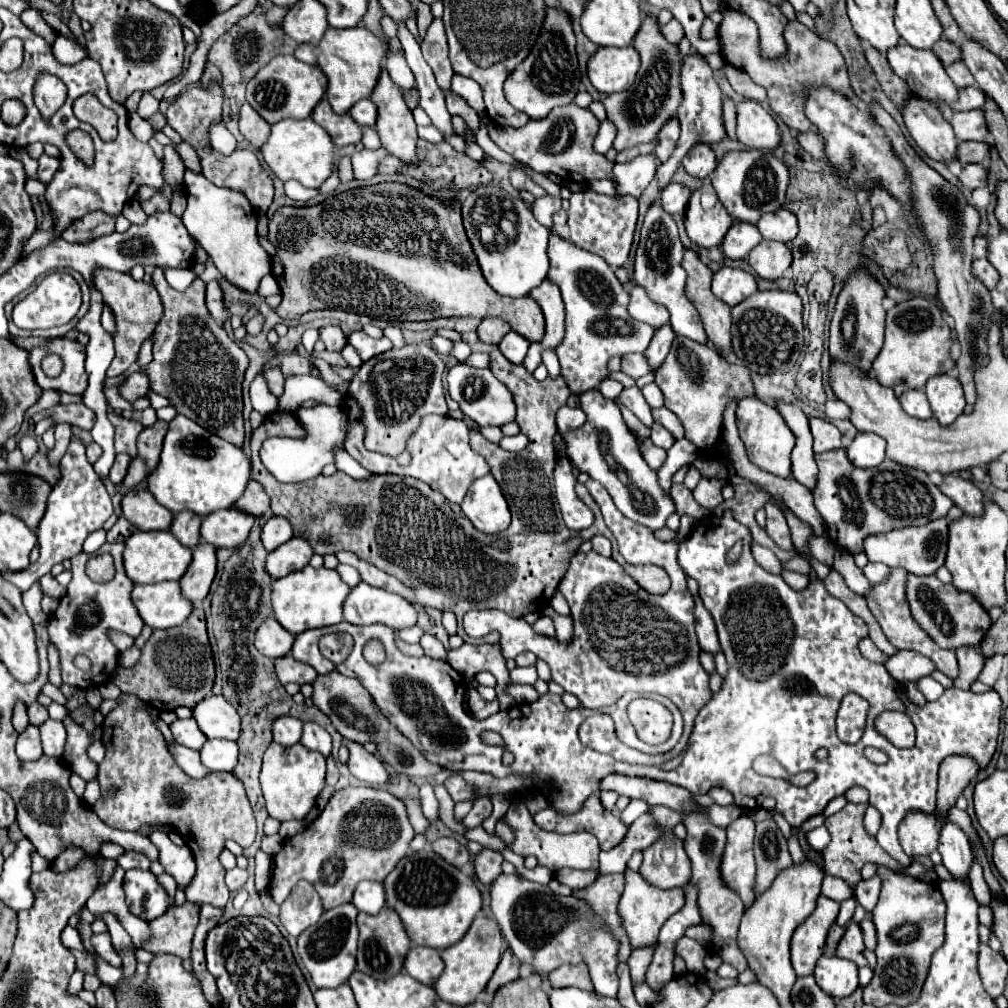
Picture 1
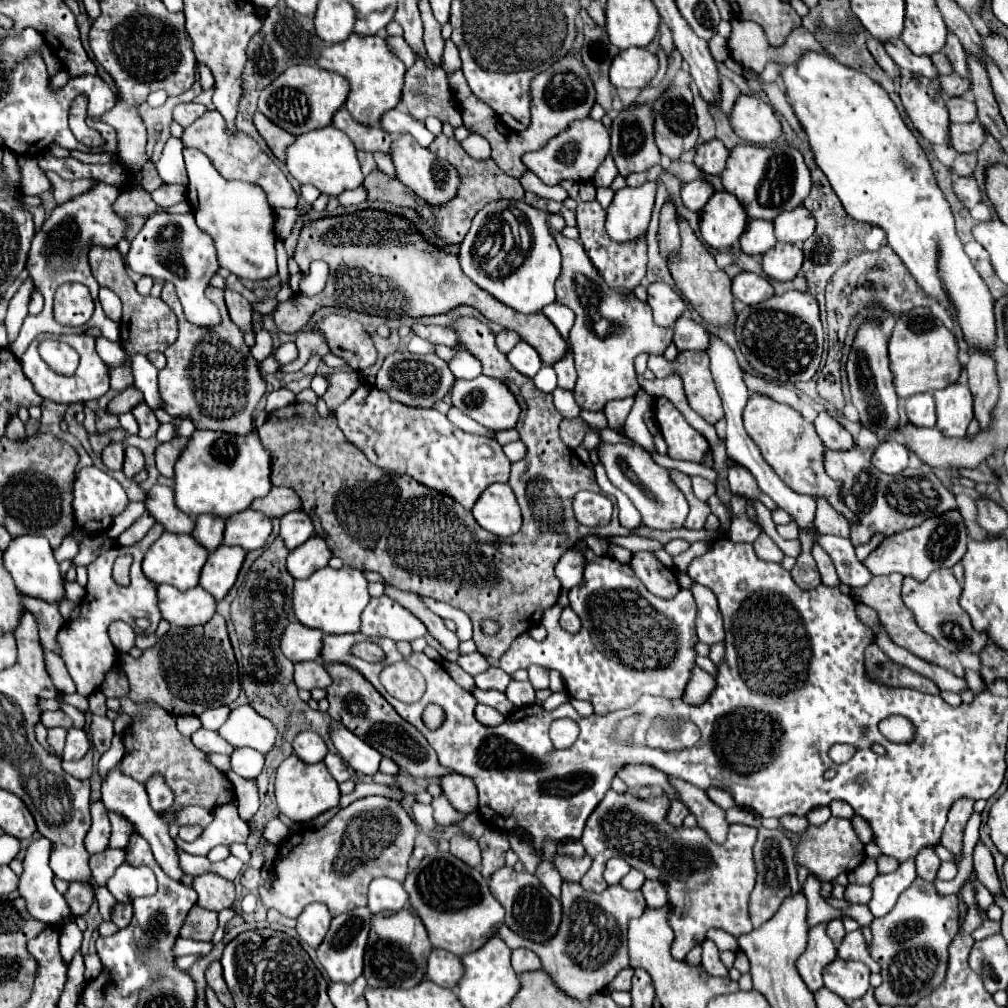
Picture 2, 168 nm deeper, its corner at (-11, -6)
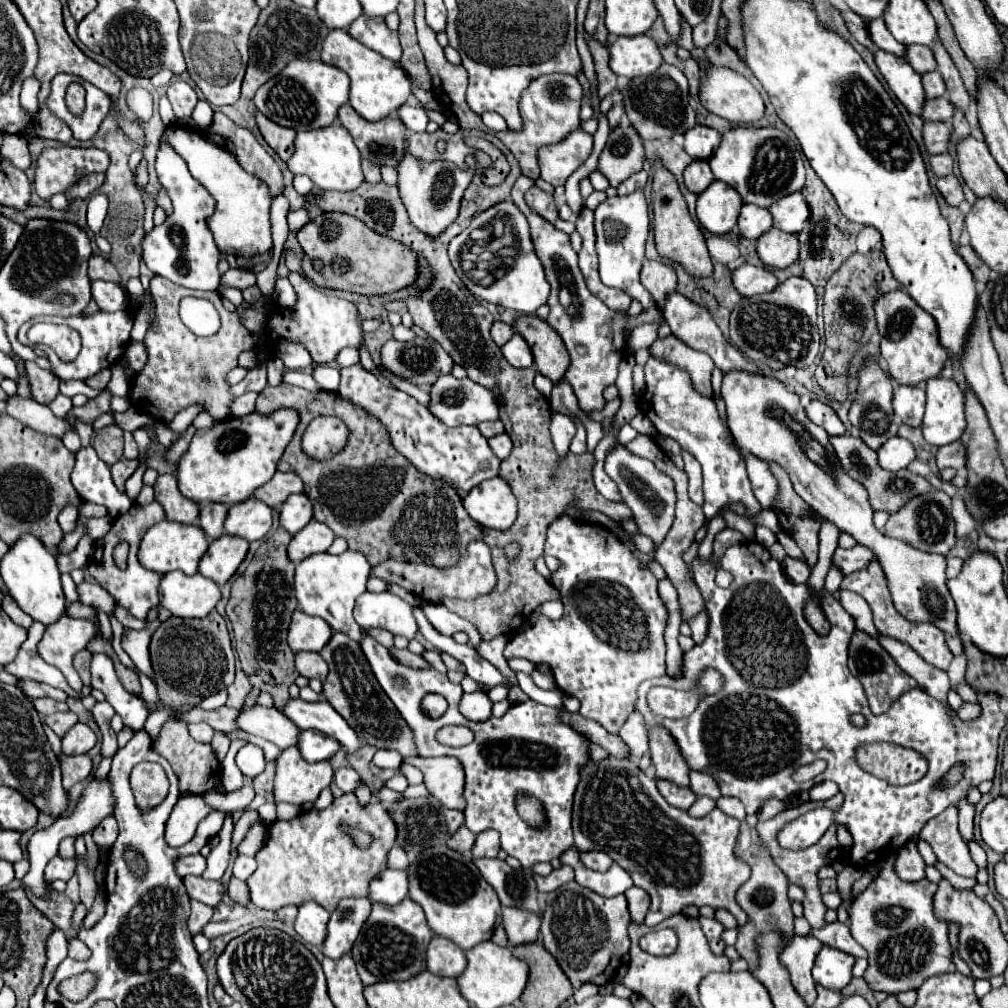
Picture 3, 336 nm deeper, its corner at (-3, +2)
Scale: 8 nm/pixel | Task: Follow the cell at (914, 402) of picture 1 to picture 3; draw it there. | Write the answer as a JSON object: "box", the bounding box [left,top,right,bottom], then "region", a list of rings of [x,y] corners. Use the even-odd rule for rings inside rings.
{"box":[894,386,926,426],"region":[[[922,386],[894,388],[894,414],[908,426],[922,426],[926,406],[926,392]]]}

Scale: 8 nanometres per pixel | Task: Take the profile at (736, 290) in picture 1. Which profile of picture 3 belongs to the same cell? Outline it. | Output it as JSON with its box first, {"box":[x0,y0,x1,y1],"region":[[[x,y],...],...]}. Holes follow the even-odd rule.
{"box":[732,264,778,296],"region":[[[742,264],[732,272],[734,288],[742,296],[756,296],[764,292],[772,292],[778,284],[776,276],[768,268],[758,268],[752,264]]]}

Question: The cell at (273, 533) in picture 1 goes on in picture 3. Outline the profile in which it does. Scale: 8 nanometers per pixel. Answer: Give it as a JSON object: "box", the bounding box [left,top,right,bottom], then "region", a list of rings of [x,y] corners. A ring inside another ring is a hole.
{"box":[280,494,312,534],"region":[[[292,494],[280,506],[280,526],[290,534],[300,532],[312,520],[312,502],[306,494]]]}

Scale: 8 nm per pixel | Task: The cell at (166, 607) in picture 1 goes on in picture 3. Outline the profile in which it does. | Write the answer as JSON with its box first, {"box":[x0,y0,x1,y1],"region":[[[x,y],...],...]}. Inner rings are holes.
{"box":[160,572,220,618],"region":[[[168,572],[160,580],[160,606],[178,618],[204,618],[220,600],[220,586],[194,574]]]}

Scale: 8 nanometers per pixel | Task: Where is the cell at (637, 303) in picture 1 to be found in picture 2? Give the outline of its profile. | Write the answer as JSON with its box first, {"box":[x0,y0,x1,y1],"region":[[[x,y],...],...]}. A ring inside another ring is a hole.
{"box":[648,282,686,326],"region":[[[666,282],[648,284],[648,304],[654,310],[654,320],[660,326],[674,326],[678,316],[686,310],[686,304],[678,292]]]}

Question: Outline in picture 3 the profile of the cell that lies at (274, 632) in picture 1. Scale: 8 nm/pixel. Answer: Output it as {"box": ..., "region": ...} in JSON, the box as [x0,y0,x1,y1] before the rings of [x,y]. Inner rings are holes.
{"box":[288,610,332,652],"region":[[[300,610],[292,614],[292,622],[288,626],[288,646],[292,652],[320,652],[328,638],[332,636],[332,628],[318,616],[308,616]]]}

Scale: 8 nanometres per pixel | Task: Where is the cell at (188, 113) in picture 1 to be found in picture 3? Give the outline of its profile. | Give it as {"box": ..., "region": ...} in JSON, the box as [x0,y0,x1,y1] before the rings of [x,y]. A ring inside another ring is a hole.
{"box":[166,80,198,118],"region":[[[180,80],[172,82],[168,86],[166,94],[168,94],[168,100],[170,100],[172,108],[174,108],[176,118],[190,116],[192,110],[194,110],[194,106],[196,106],[196,102],[198,102],[198,96],[196,96],[194,88],[190,88],[186,82],[180,82]]]}

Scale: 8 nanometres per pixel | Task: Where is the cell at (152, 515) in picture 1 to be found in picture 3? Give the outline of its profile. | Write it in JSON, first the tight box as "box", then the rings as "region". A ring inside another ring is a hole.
{"box":[154,474,198,524],"region":[[[174,474],[158,476],[154,488],[154,500],[164,508],[166,520],[180,524],[196,524],[198,522],[198,504],[184,498],[178,490],[178,482]]]}

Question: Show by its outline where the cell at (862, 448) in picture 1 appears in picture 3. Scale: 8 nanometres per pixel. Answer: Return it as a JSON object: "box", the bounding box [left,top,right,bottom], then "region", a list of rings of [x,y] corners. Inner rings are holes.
{"box":[878,436,914,470],"region":[[[894,436],[888,442],[882,444],[882,448],[878,450],[878,464],[884,470],[900,470],[900,468],[908,468],[908,464],[914,460],[914,448],[908,440]]]}

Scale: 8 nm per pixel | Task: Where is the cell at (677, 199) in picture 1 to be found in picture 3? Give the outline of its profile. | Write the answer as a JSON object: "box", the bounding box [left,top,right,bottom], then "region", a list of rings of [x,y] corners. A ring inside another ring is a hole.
{"box":[684,160,714,194],"region":[[[696,160],[696,162],[688,164],[684,170],[684,184],[694,194],[704,192],[712,180],[714,180],[714,176],[712,176],[712,170],[706,160]]]}

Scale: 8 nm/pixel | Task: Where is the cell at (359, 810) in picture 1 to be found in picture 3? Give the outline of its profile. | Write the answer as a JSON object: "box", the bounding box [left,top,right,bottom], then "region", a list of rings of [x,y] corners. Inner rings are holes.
{"box":[248,792,396,912],"region":[[[354,792],[344,794],[340,798],[334,798],[334,802],[330,804],[330,808],[326,808],[326,810],[314,810],[312,808],[310,812],[300,814],[300,816],[288,820],[288,822],[276,820],[268,828],[268,840],[266,840],[266,844],[256,854],[258,868],[248,878],[250,900],[260,910],[280,910],[282,906],[288,906],[288,904],[300,906],[306,900],[314,900],[322,908],[326,908],[328,912],[334,912],[334,908],[338,906],[338,902],[342,898],[362,898],[362,896],[368,896],[366,894],[368,892],[368,882],[378,872],[382,872],[386,868],[386,858],[388,858],[388,852],[392,850],[394,844],[396,844],[396,822],[392,820],[390,812],[380,802],[370,802],[366,806],[362,806],[358,802],[358,798],[354,796]],[[342,824],[368,832],[372,836],[370,846],[360,848],[342,830]]]}

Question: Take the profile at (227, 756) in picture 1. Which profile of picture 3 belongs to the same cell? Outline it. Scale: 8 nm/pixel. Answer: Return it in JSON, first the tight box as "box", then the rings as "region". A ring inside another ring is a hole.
{"box":[236,744,266,778],"region":[[[254,744],[242,746],[236,754],[236,764],[238,764],[238,768],[244,776],[248,776],[248,778],[258,776],[264,770],[264,764],[266,764],[262,748],[258,748]]]}

